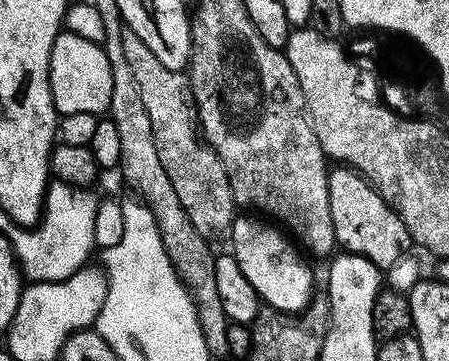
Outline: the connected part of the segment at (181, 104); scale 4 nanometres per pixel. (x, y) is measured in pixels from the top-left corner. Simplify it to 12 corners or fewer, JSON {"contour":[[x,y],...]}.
{"contour":[[153,69],[140,96],[192,228],[236,217],[226,169],[200,133],[189,77]]}

